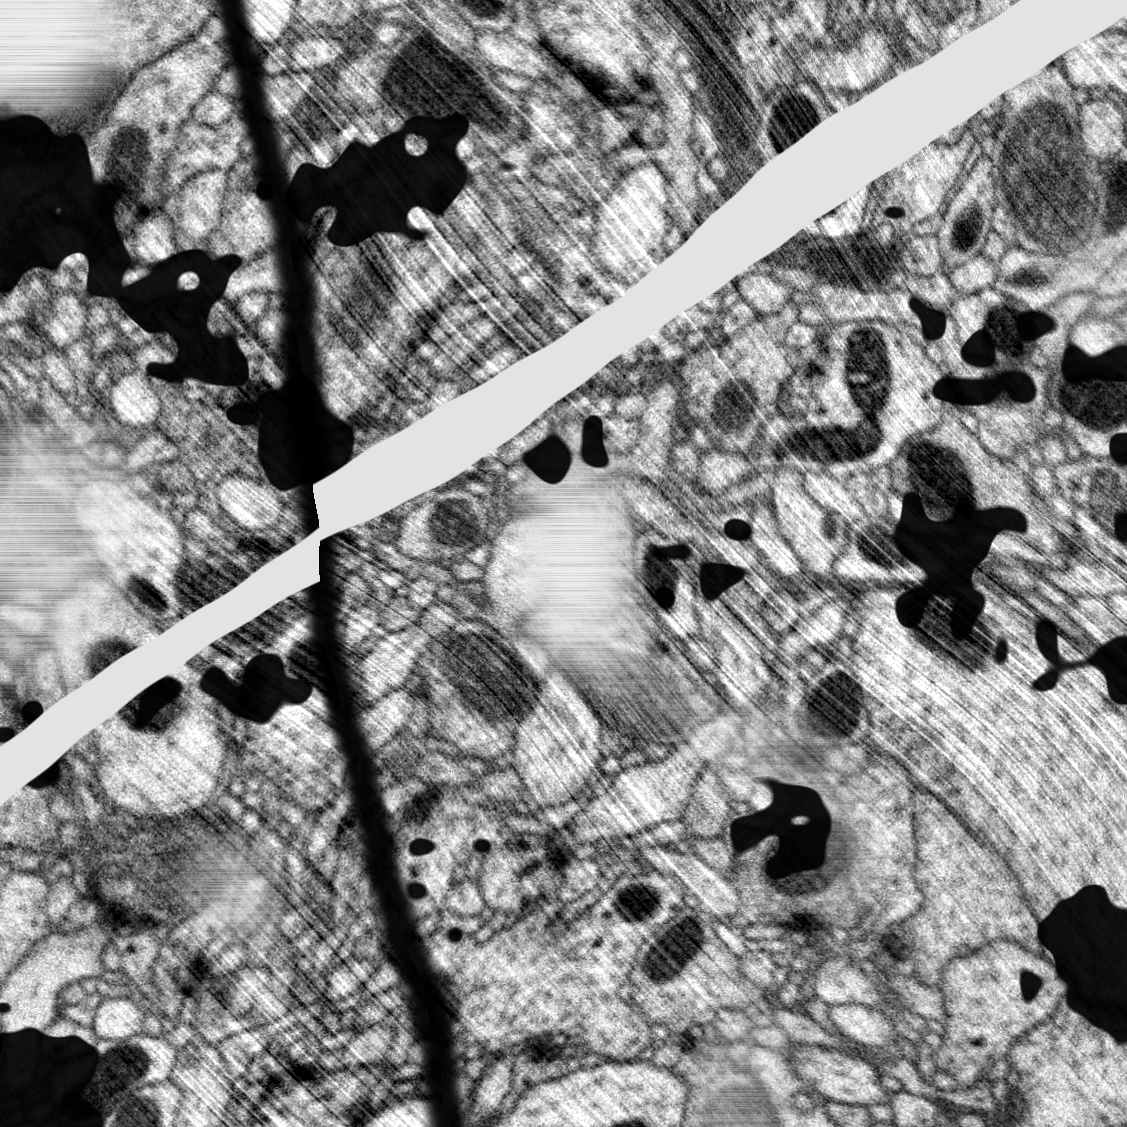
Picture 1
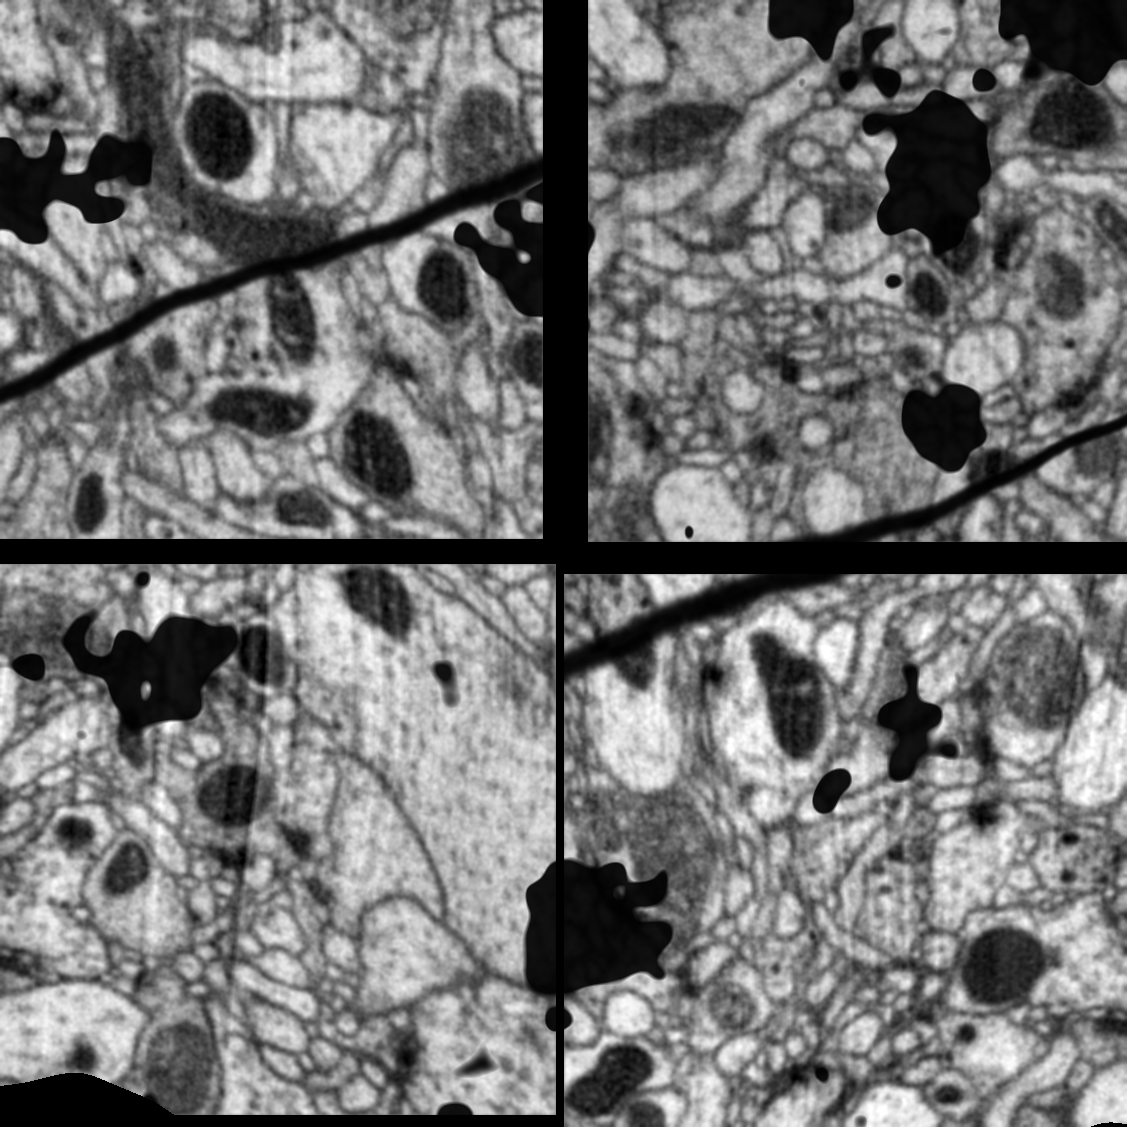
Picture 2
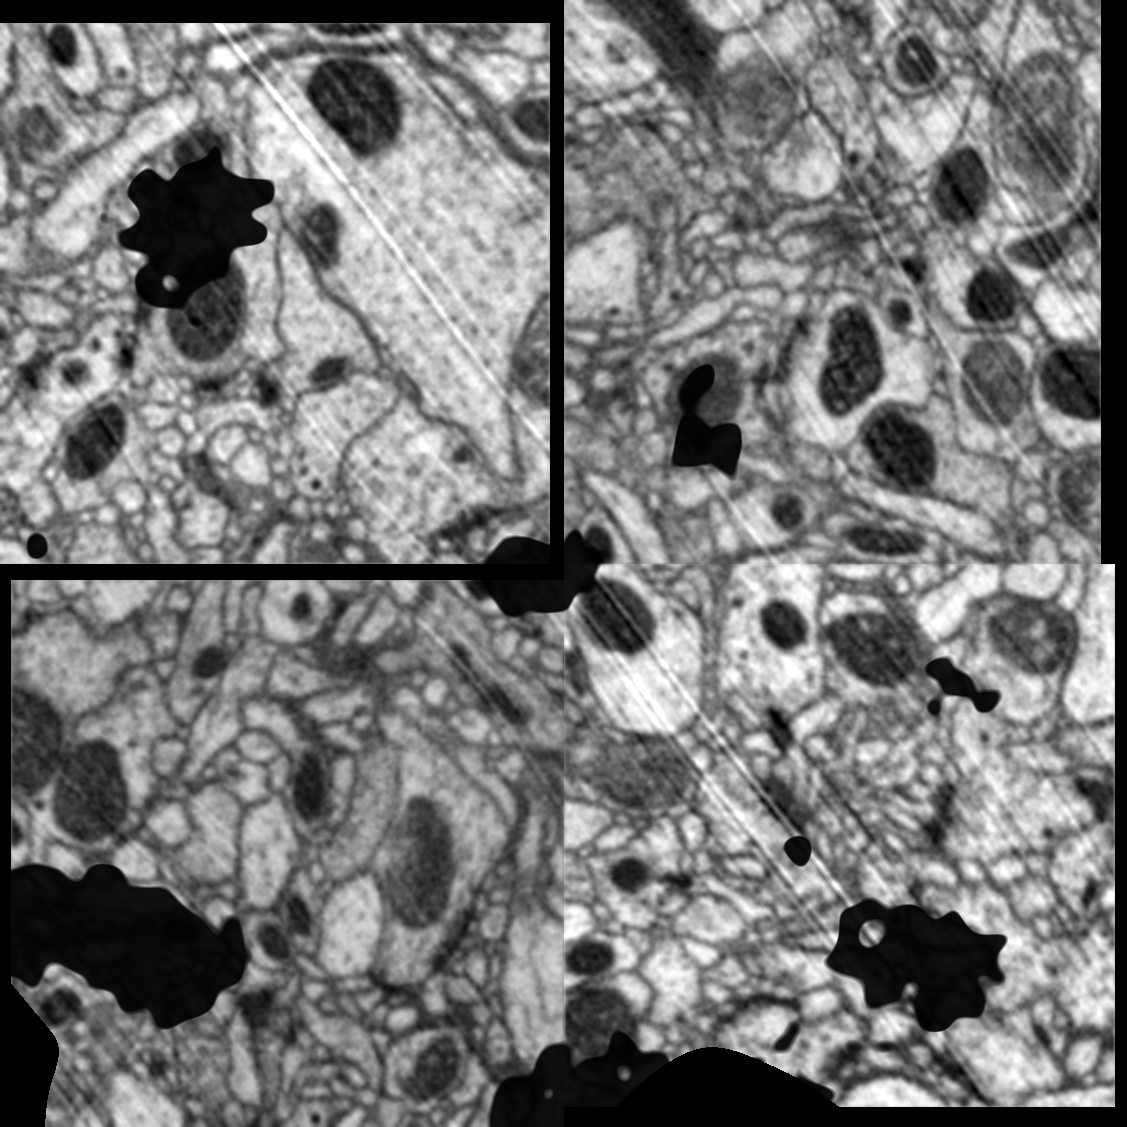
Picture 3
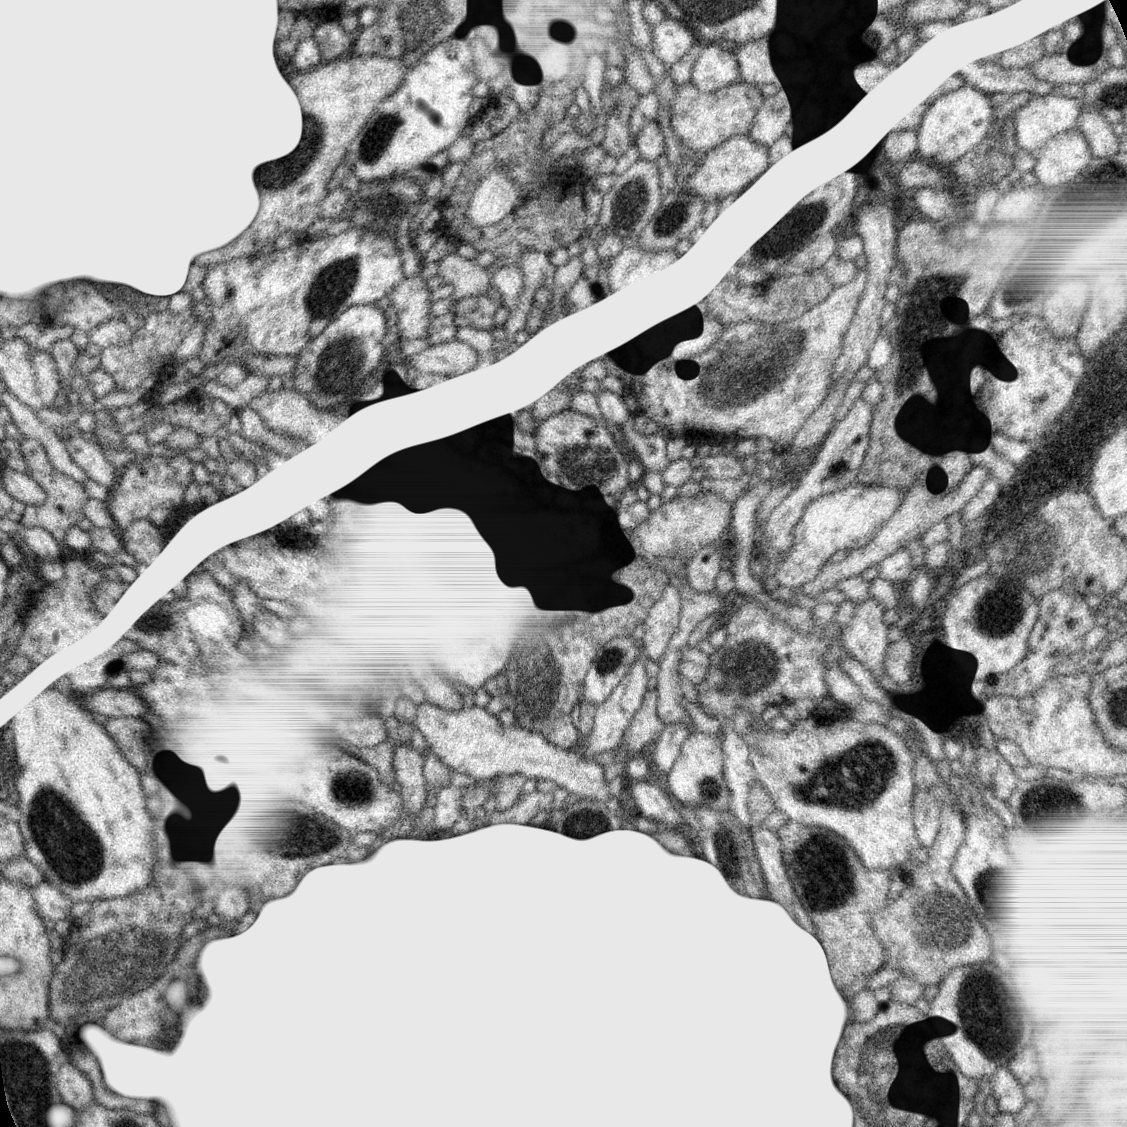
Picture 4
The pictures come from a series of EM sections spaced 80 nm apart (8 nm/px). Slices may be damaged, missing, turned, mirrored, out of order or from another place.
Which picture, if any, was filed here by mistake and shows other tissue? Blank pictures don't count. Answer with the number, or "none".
none

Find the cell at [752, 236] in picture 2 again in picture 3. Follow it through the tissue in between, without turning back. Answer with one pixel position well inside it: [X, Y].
[135, 860]

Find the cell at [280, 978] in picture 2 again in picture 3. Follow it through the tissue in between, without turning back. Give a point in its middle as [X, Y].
[252, 464]

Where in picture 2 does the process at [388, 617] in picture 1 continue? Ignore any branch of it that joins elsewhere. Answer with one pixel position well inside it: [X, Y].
[982, 609]

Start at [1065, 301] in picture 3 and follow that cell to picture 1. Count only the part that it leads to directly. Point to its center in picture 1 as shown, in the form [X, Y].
[1101, 344]

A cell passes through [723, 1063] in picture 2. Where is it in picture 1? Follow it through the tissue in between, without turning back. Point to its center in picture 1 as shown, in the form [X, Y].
[239, 1050]

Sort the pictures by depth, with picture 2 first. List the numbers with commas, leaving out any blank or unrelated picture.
2, 1, 4, 3

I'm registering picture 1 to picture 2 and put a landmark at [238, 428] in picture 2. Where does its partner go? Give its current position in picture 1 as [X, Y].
[801, 464]

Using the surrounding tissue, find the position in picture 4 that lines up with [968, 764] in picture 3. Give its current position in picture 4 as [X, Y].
[328, 539]

